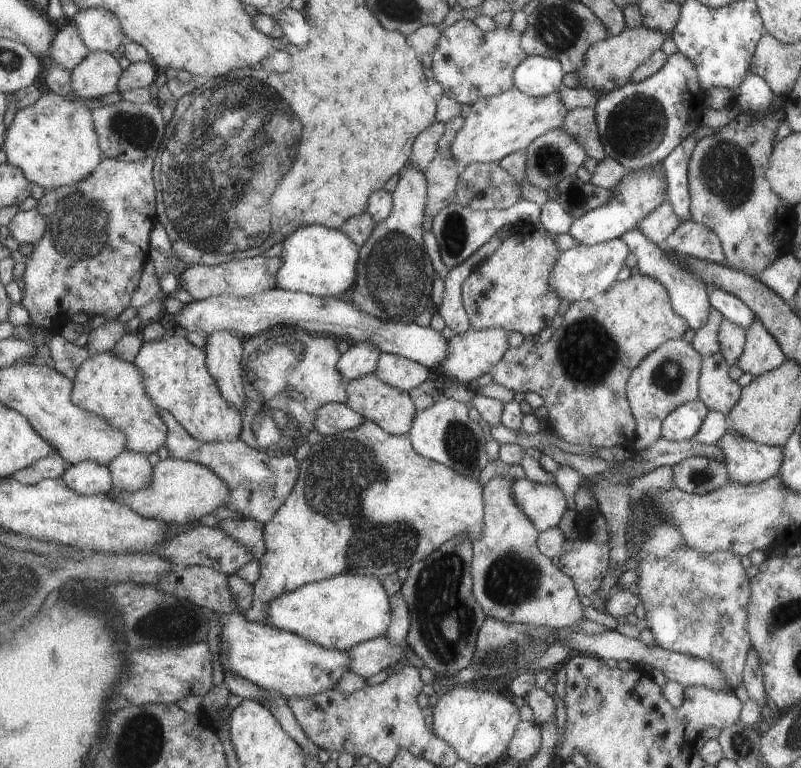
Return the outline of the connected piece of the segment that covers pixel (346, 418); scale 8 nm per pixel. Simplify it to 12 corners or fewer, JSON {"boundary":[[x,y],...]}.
{"boundary":[[344,404],[318,408],[314,430],[324,435],[361,427],[364,418]]}

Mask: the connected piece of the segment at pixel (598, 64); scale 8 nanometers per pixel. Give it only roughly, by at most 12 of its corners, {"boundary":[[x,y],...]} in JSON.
{"boundary":[[644,26],[595,43],[576,76],[610,94],[668,35]]}

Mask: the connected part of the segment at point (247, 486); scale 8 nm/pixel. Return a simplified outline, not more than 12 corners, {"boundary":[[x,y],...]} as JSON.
{"boundary":[[166,410],[168,456],[229,486],[224,506],[265,525],[300,475],[294,455],[201,442]]}

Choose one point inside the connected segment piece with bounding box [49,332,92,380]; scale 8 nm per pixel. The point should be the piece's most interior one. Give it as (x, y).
(69, 358)

